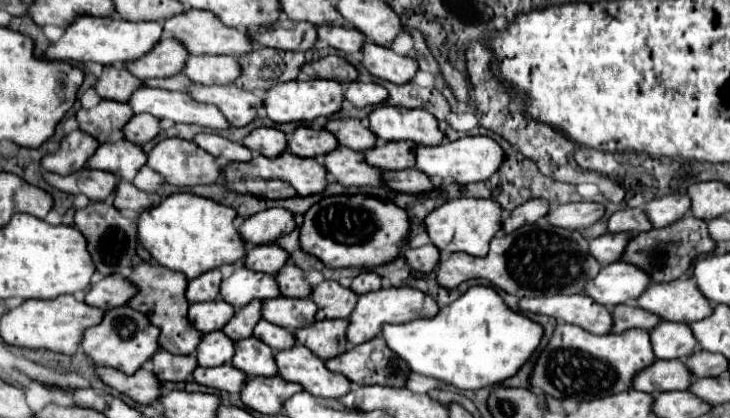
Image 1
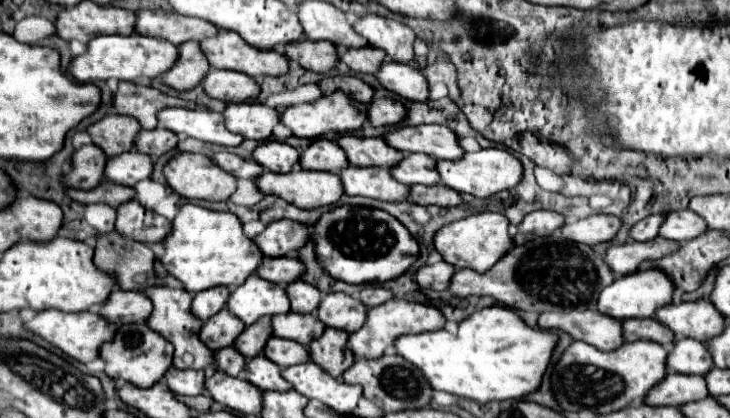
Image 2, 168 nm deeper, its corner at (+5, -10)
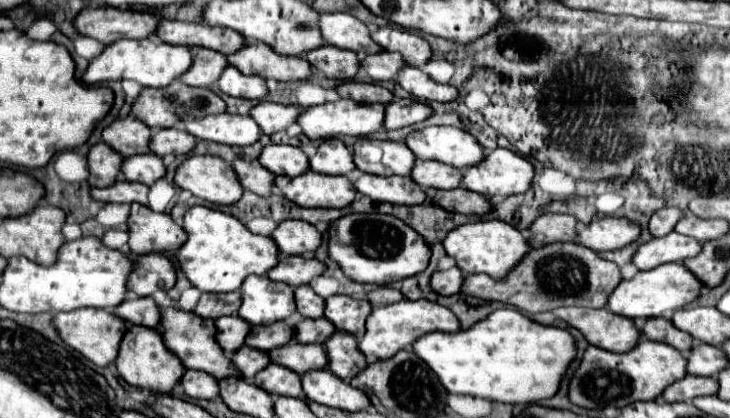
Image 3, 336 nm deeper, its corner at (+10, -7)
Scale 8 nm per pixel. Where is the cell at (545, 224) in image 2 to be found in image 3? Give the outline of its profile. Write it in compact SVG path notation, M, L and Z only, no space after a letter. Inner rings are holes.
M547 213L531 225L531 247L545 247L545 243L573 243L577 241L577 219L571 215Z

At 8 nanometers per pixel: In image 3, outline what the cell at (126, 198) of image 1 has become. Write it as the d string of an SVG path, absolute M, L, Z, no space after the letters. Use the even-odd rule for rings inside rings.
M133 203L129 215L129 249L133 255L177 251L185 243L185 229L177 225L169 213L155 213L153 209Z

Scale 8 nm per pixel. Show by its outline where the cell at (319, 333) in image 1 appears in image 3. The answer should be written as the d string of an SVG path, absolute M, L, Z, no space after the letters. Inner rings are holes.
M333 333L327 341L327 357L329 357L329 371L341 377L343 381L353 379L359 371L359 361L361 361L361 371L367 367L365 355L357 347L357 339L349 333Z

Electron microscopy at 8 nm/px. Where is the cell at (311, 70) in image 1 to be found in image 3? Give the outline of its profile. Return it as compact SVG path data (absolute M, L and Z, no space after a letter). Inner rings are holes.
M347 81L341 87L337 87L337 93L341 97L353 99L357 103L391 103L395 97L393 93L389 93L387 89L383 89L381 85L373 85L373 83L355 83L355 81Z

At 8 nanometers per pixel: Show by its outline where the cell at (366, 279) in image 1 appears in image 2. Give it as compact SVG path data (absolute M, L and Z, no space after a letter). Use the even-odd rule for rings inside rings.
M372 284L364 286L364 290L360 292L360 300L362 300L368 308L378 306L378 304L384 304L384 302L390 300L390 298L392 298L392 292L390 292L390 290L384 290L384 288L372 286Z

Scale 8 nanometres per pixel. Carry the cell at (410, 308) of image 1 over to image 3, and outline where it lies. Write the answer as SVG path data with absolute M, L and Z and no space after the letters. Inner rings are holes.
M403 299L401 303L393 303L393 305L373 309L373 313L367 319L367 331L365 331L363 339L359 341L359 349L367 357L389 359L397 351L413 345L425 333L433 333L433 331L453 333L453 331L459 331L459 329L461 329L459 319L447 307L443 307L439 303L433 303L433 301L427 301L427 299L417 299L417 301Z

